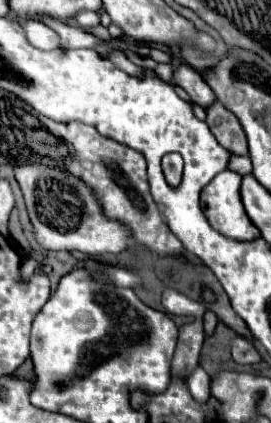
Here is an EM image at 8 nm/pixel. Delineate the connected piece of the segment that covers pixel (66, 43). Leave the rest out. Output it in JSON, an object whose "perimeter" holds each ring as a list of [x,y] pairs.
{"perimeter":[[[48,16],[36,17],[35,19],[43,22],[53,30],[56,30],[61,39],[61,48],[65,50],[94,48],[96,44],[99,44],[102,41],[102,39],[93,36],[80,28],[65,25],[61,21]]]}

